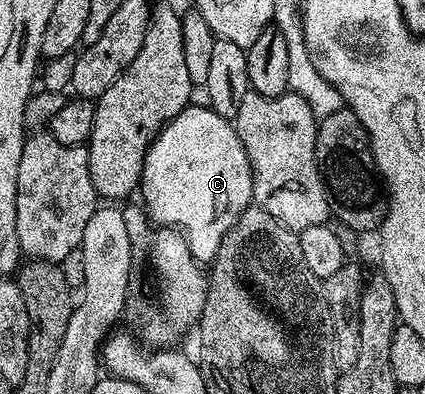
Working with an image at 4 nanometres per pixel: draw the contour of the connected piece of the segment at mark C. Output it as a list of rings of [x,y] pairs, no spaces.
[[[196,106],[185,107],[182,113],[178,113],[178,117],[171,119],[156,134],[156,139],[149,145],[144,158],[138,195],[144,198],[153,221],[160,223],[156,225],[163,225],[168,229],[178,228],[197,263],[208,265],[218,253],[222,237],[226,237],[226,233],[235,225],[238,217],[253,202],[252,170],[246,157],[246,149],[242,149],[242,141],[238,141],[235,126],[211,107]]]

